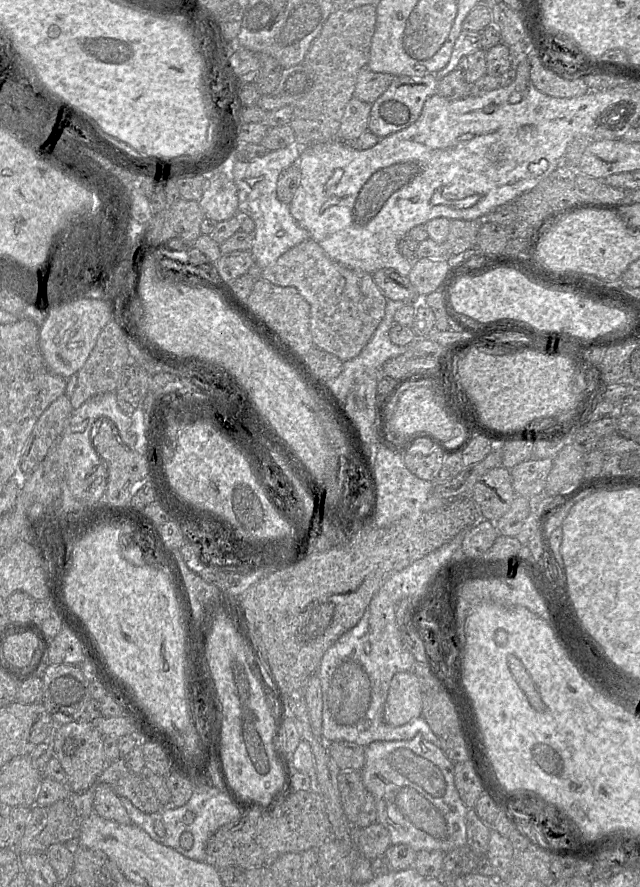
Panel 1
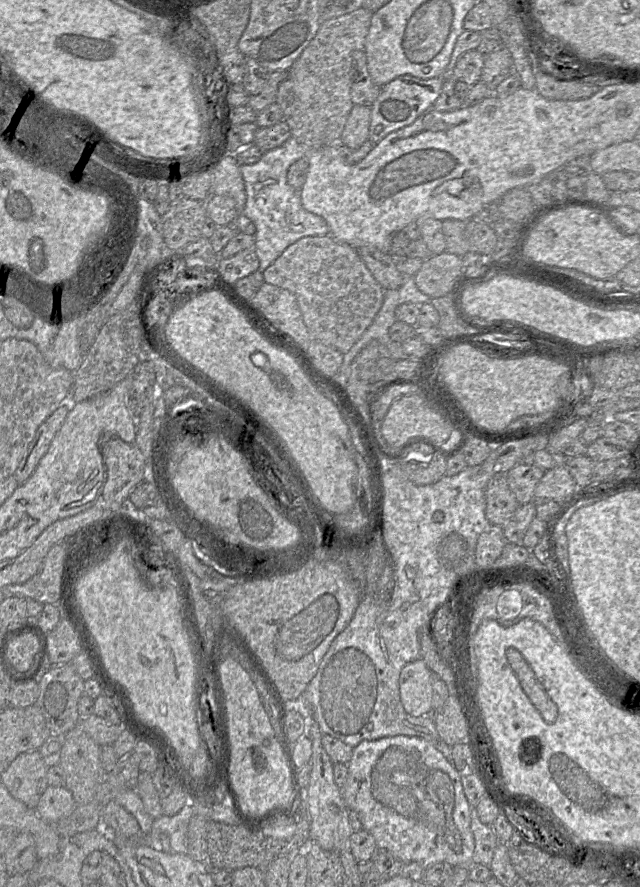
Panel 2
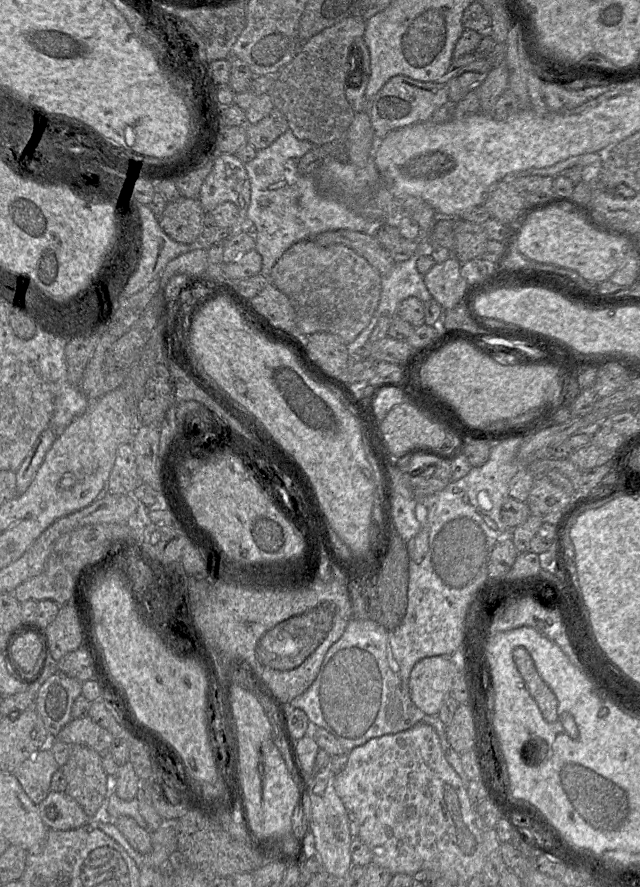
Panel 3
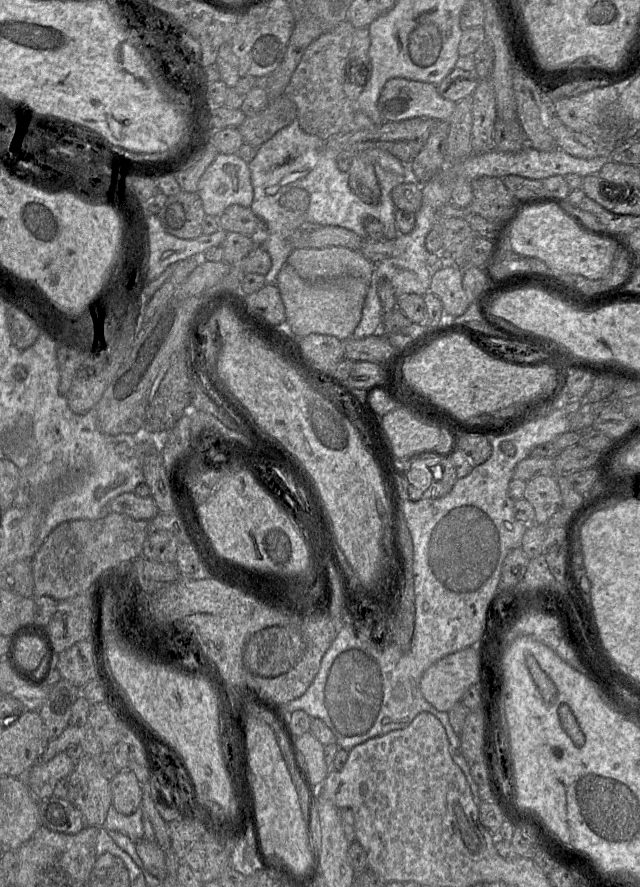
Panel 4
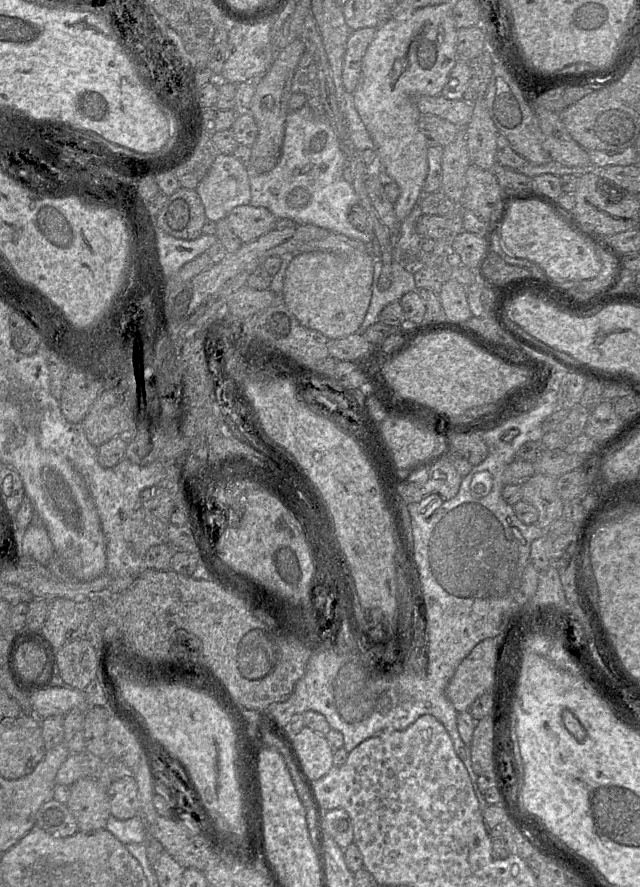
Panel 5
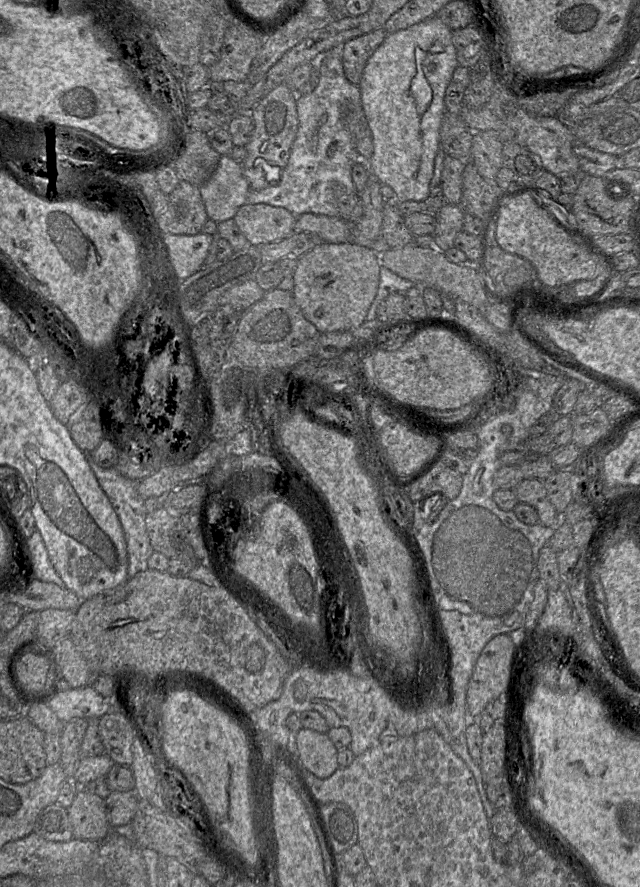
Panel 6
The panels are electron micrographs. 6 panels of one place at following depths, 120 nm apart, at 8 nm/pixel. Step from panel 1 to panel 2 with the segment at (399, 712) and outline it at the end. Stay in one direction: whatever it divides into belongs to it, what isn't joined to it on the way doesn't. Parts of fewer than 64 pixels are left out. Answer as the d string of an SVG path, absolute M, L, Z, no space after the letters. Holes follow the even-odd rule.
M422 660L404 666L399 677L400 700L406 713L412 716L432 712L432 672Z

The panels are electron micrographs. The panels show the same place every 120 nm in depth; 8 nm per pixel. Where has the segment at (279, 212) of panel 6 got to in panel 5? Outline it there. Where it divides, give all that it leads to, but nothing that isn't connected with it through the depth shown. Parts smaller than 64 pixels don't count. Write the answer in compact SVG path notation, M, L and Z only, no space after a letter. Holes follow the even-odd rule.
M250 204L233 208L226 216L232 232L242 243L249 243L277 226L277 218L264 207Z

